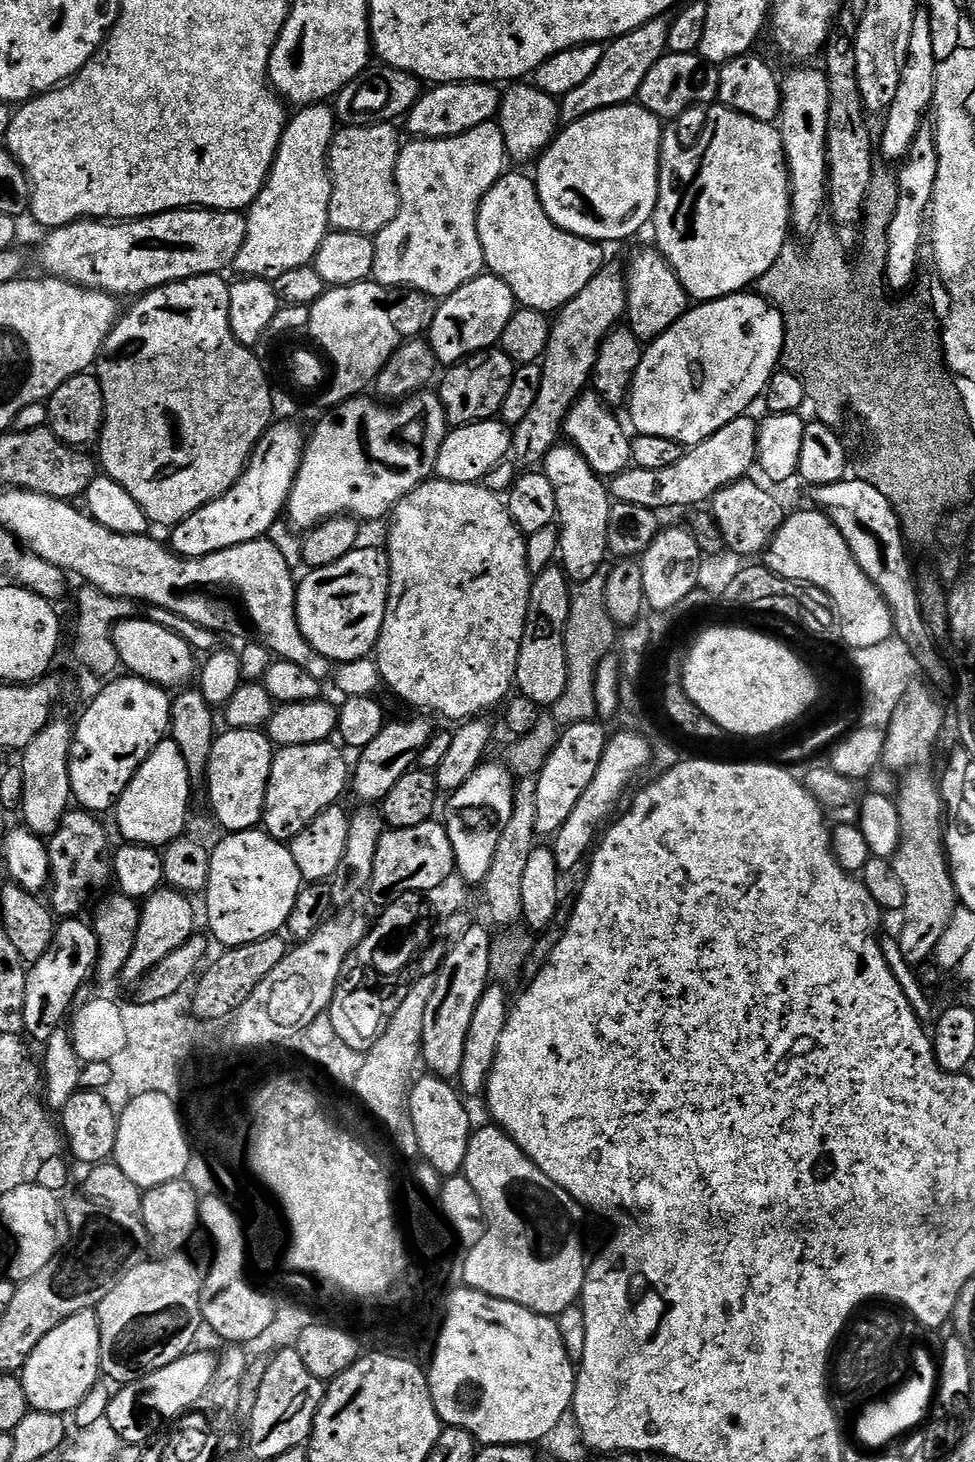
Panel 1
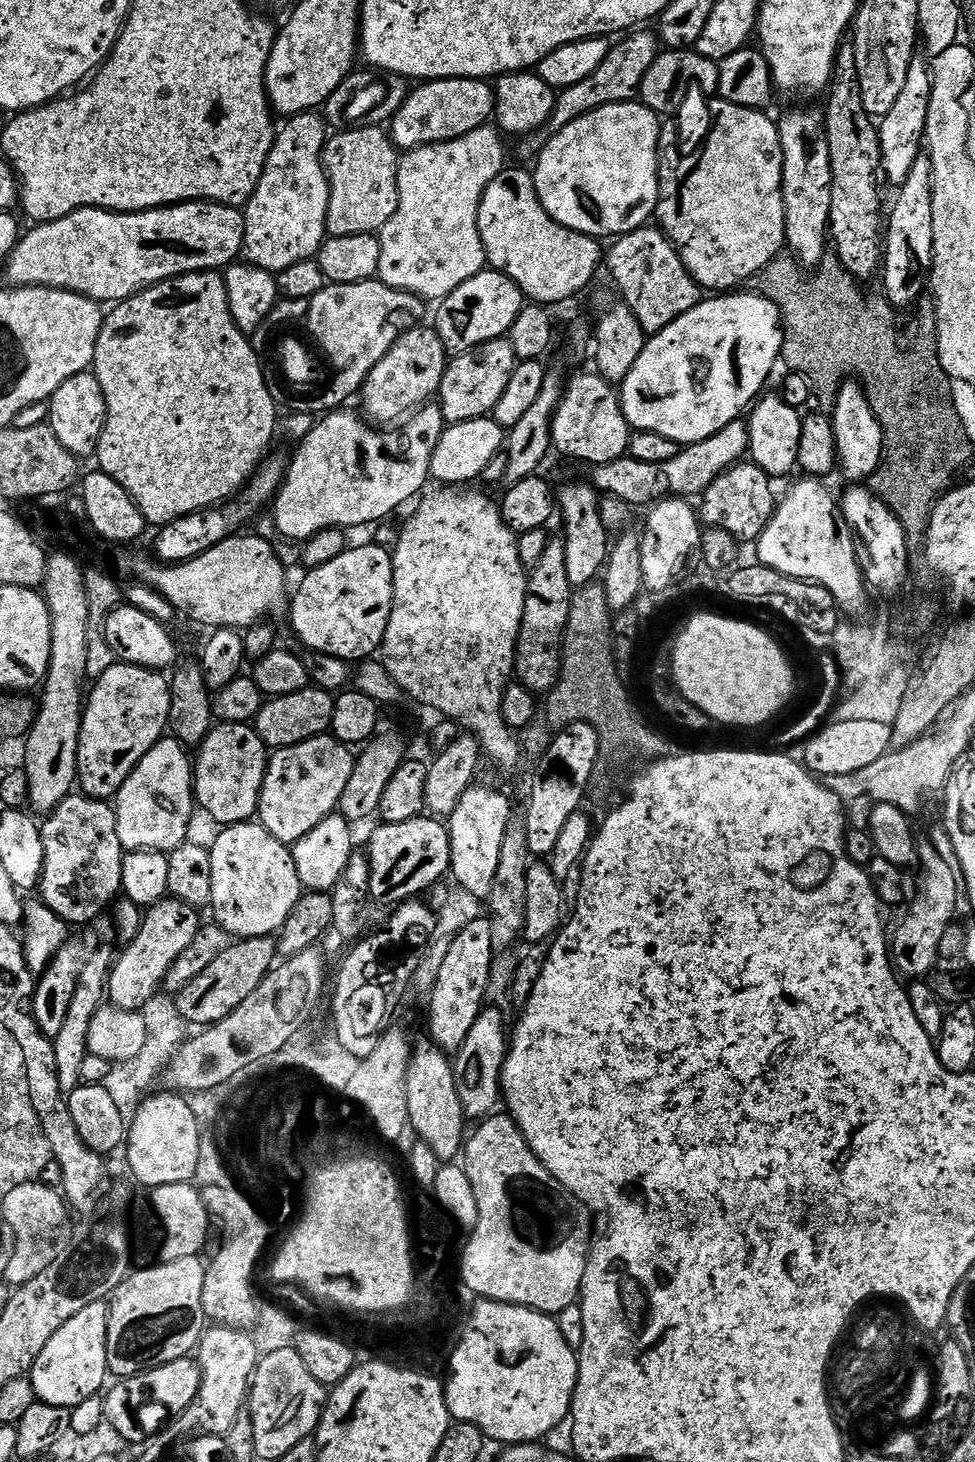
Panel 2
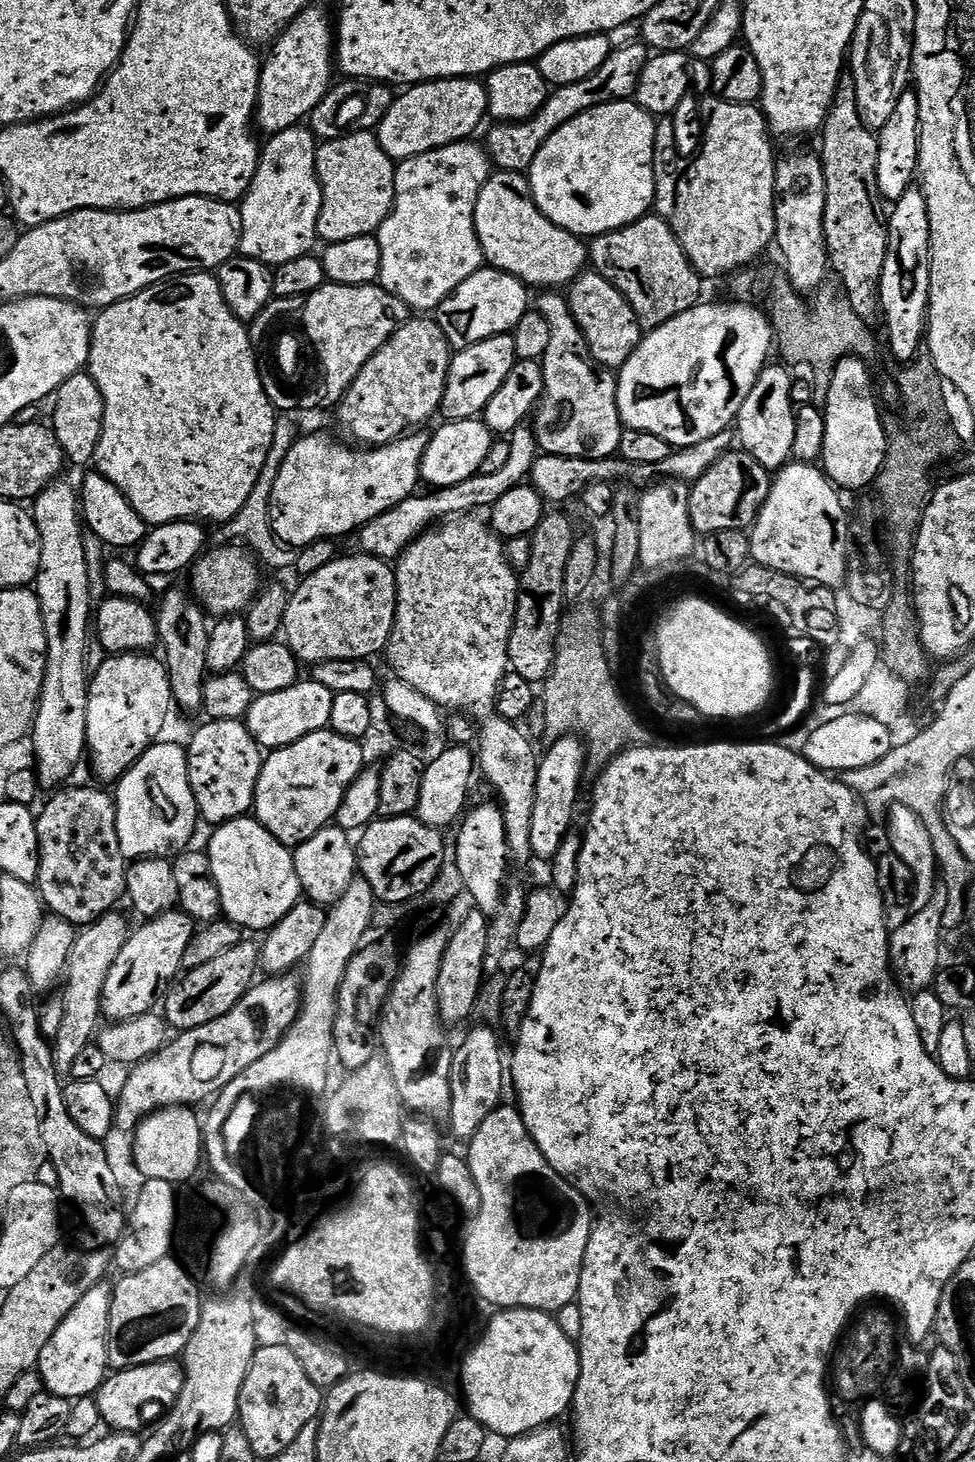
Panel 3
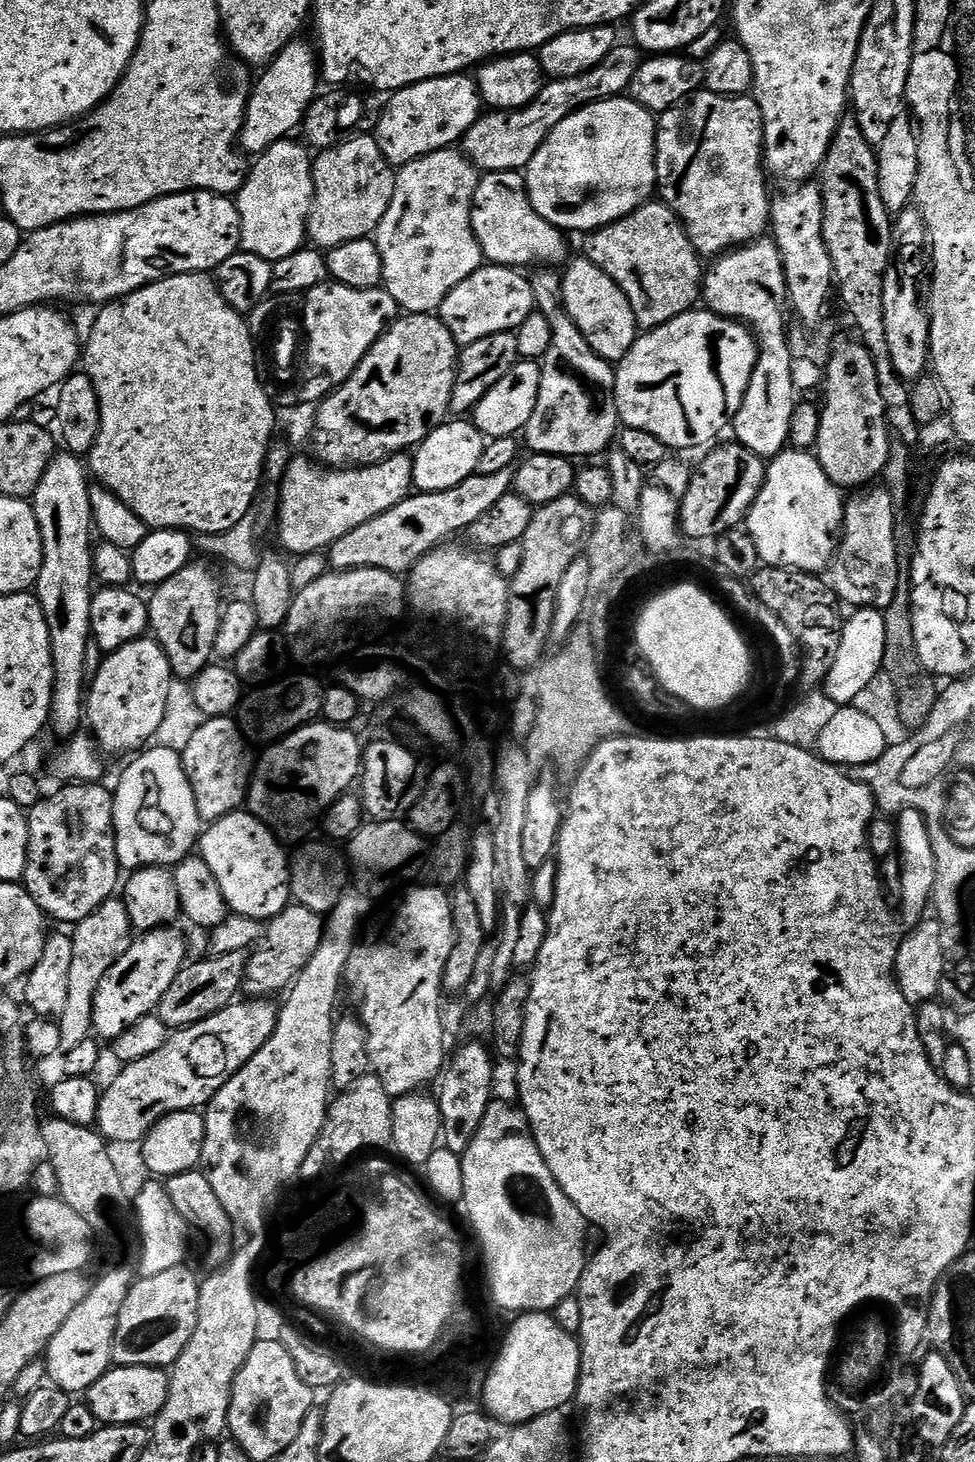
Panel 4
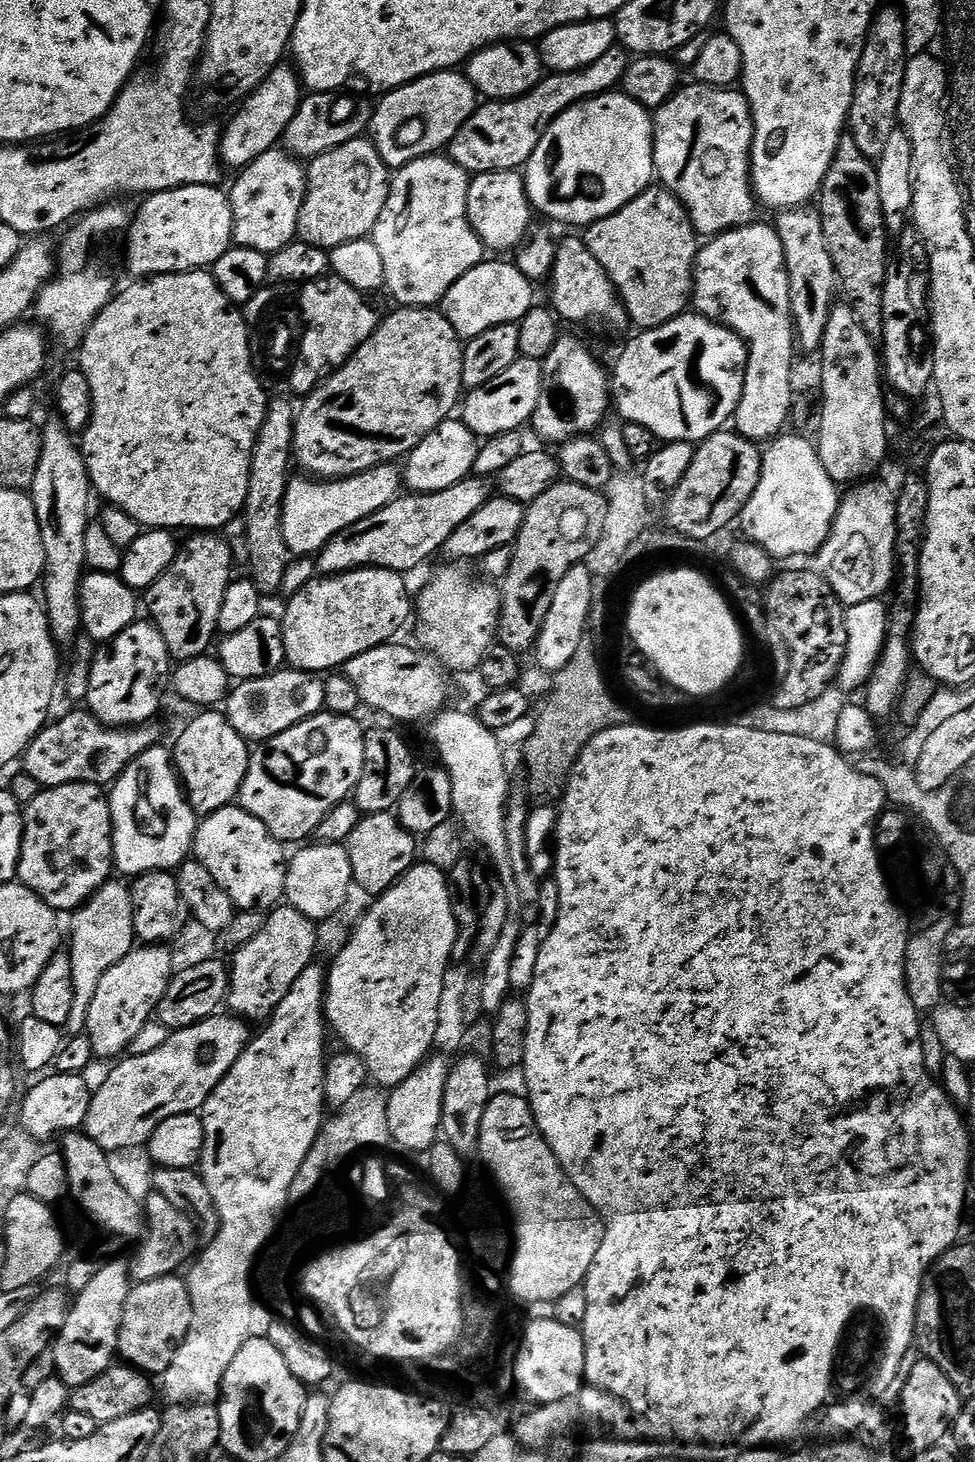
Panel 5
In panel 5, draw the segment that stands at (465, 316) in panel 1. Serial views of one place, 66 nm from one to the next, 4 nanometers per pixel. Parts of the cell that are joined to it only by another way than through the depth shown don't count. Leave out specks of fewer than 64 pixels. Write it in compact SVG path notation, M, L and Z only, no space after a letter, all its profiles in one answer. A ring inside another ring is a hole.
M490 258L480 262L473 270L467 271L447 291L440 303L440 310L444 313L447 321L454 327L455 332L463 341L472 340L478 334L484 333L494 326L519 323L519 320L527 314L532 307L535 307L533 281L526 278L524 274L516 267L515 263L498 262L496 258Z

